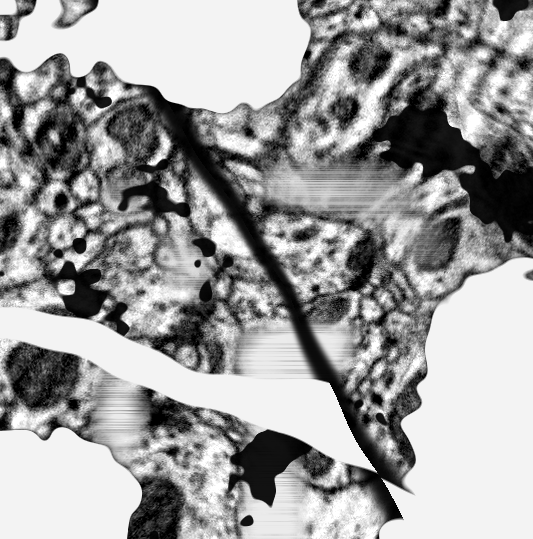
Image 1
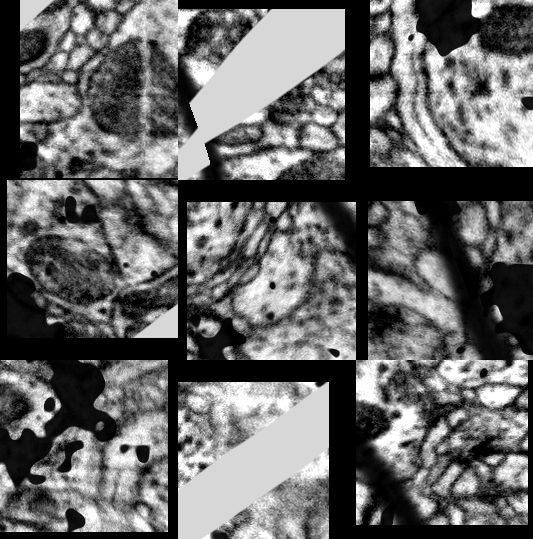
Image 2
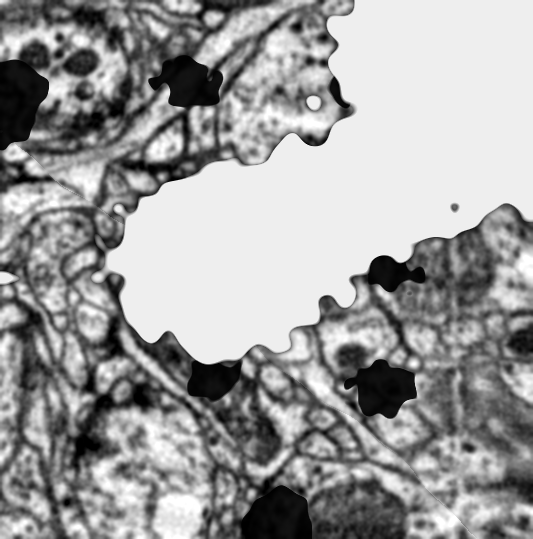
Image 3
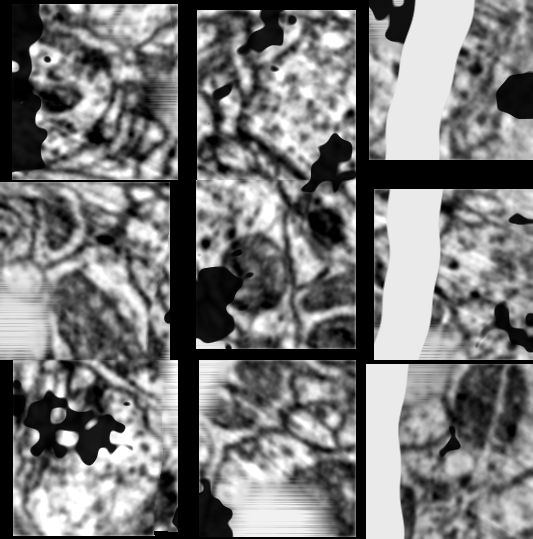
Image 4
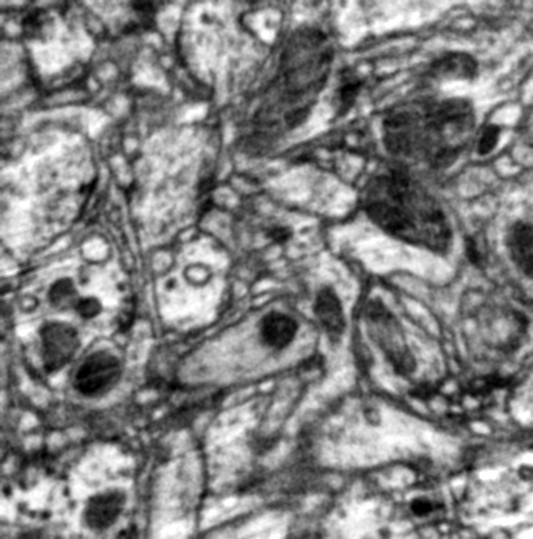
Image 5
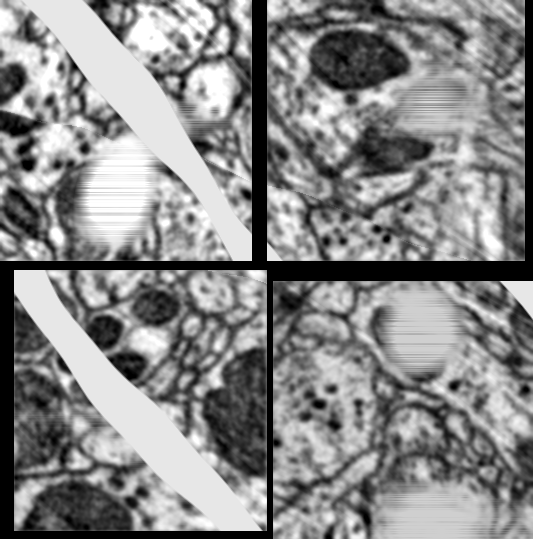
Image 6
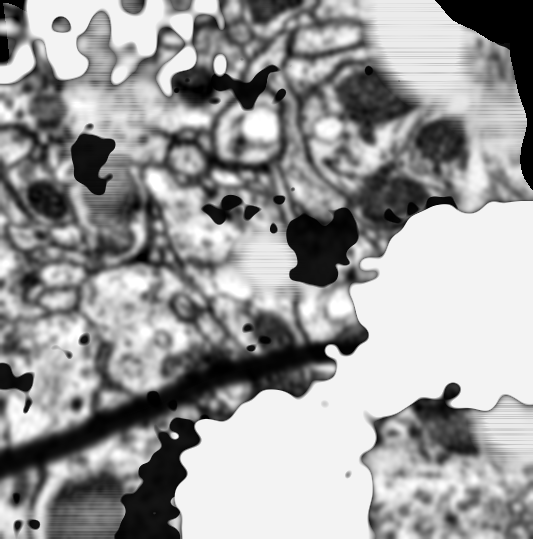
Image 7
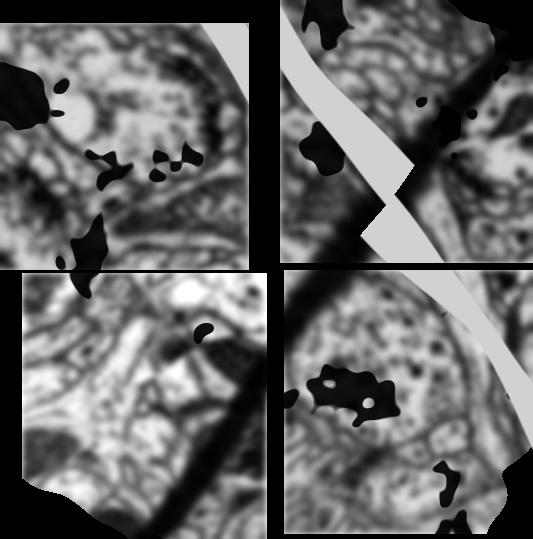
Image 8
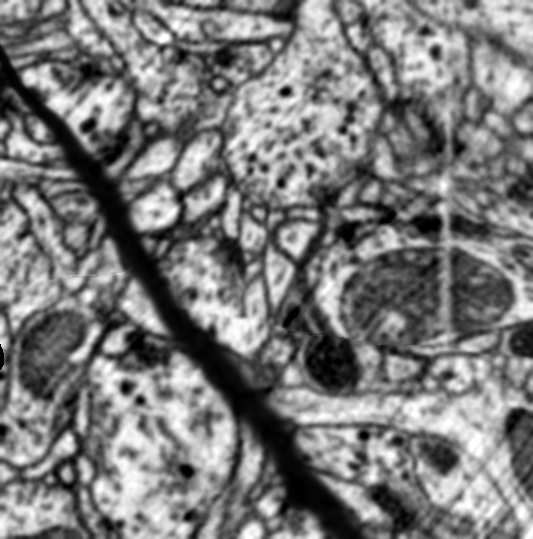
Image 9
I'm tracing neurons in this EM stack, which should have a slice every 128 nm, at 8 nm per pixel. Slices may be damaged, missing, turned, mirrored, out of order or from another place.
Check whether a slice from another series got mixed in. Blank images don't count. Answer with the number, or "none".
5

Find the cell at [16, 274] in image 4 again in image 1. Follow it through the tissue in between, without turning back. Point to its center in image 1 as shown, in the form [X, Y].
[63, 232]

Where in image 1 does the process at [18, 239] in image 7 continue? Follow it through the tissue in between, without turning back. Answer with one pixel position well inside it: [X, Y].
[54, 199]

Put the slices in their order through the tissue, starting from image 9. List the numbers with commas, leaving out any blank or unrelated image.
9, 8, 3, 4, 2, 6, 7, 1

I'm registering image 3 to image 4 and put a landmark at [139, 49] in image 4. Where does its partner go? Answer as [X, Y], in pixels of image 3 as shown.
[148, 16]

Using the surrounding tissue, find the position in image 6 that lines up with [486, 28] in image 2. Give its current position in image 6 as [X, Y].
[318, 56]

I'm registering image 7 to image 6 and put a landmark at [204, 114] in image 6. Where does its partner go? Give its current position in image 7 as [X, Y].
[230, 160]

